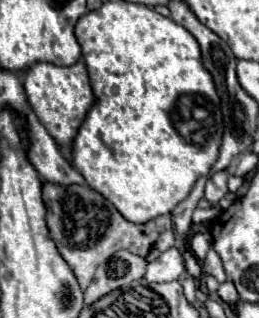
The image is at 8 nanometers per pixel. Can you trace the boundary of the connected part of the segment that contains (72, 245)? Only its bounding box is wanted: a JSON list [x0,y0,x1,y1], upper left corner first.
[43,181,173,289]

